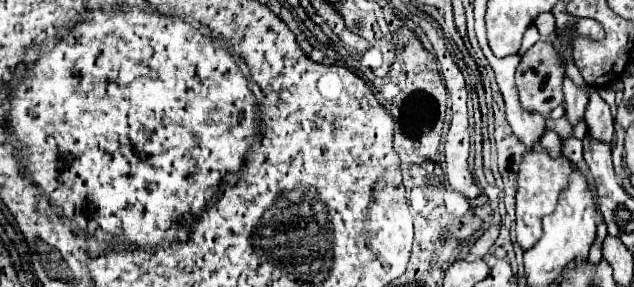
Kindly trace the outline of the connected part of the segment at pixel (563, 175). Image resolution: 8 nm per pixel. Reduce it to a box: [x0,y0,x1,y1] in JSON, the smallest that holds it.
[516,148,572,250]

